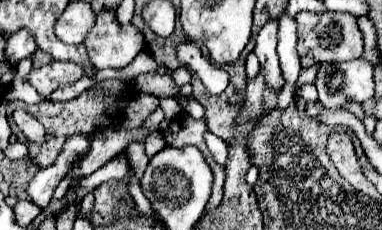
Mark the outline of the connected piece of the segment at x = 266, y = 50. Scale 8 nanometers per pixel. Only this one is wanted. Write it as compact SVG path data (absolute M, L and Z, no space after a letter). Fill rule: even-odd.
M268 21L258 33L254 53L258 55L260 65L266 69L266 83L278 91L282 89L284 79L282 79L282 71L278 63L276 45L278 45L278 21Z

